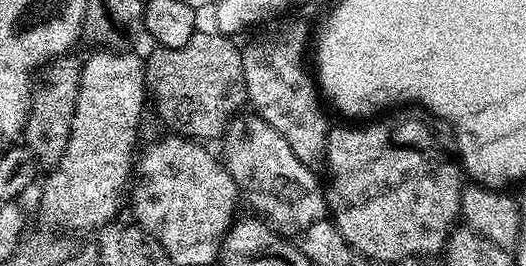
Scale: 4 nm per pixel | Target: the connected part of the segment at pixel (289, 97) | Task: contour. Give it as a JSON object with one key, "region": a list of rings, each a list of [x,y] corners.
{"region":[[[286,21],[244,45],[242,62],[249,108],[254,108],[251,110],[262,117],[264,123],[276,127],[276,131],[288,139],[288,147],[292,147],[300,163],[318,167],[323,164],[326,137],[332,125],[326,122],[319,90],[311,74],[310,77],[306,74],[306,65],[302,62],[306,57],[306,40],[309,37],[310,29],[304,22]]]}

